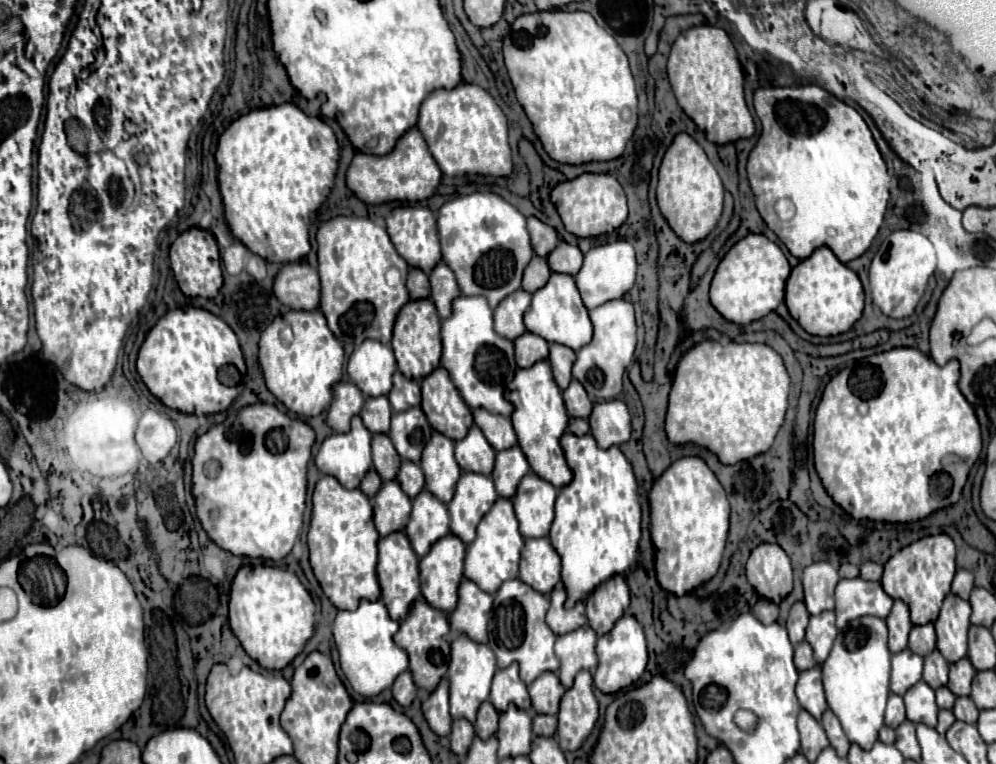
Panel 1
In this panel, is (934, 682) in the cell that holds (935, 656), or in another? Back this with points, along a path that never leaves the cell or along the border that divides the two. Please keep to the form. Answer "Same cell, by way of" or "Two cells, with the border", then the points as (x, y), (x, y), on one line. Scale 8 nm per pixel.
Same cell, by way of (928, 662)

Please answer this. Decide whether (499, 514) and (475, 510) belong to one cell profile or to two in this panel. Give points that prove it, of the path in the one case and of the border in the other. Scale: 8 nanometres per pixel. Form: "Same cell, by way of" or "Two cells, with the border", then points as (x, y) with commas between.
Two cells, with the border (467, 546), (473, 543), (474, 539), (477, 539), (478, 525), (489, 514), (490, 509), (499, 497)

